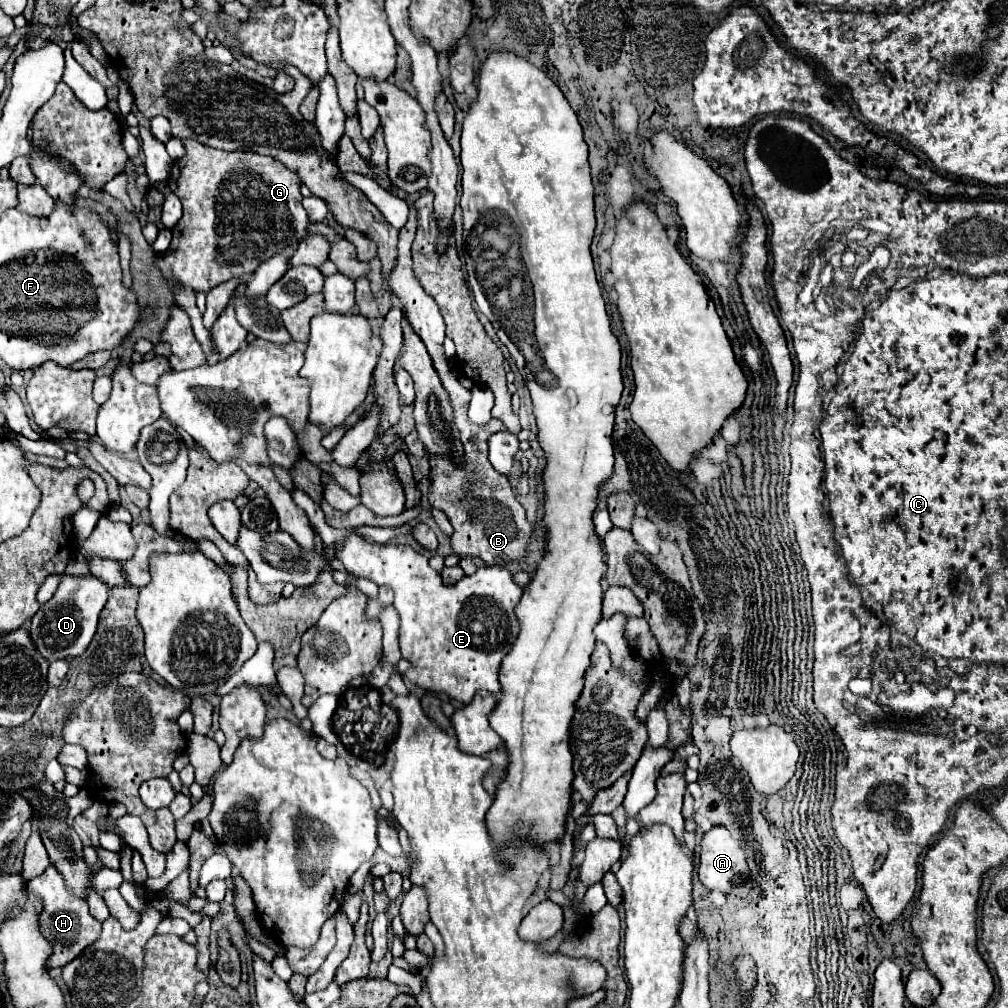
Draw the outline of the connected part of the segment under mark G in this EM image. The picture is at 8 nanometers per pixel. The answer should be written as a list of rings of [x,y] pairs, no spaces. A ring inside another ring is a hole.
[[[182,139],[182,145],[186,153],[180,161],[172,165],[168,185],[172,193],[180,197],[184,215],[172,229],[174,237],[168,251],[154,255],[156,267],[162,273],[170,291],[174,283],[180,283],[182,287],[190,287],[196,295],[208,293],[212,287],[228,281],[230,277],[252,275],[262,261],[270,259],[274,253],[280,253],[288,243],[296,243],[312,233],[324,233],[326,237],[334,235],[334,231],[324,225],[308,223],[306,211],[302,207],[300,179],[294,171],[286,169],[286,165],[282,165],[278,159],[264,157],[252,151],[228,153],[206,147],[194,139]]]

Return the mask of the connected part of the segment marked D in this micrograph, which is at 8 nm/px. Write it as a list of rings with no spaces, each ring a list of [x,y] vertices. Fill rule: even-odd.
[[[62,575],[62,581],[54,597],[40,607],[40,615],[38,617],[34,615],[30,623],[30,633],[38,651],[48,661],[72,659],[82,655],[96,633],[98,615],[104,609],[108,597],[110,597],[110,589],[94,575],[84,575],[84,577]]]

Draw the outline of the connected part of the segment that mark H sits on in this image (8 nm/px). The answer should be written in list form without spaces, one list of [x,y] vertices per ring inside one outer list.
[[[50,865],[40,877],[28,881],[26,885],[28,893],[34,893],[36,897],[42,899],[42,913],[40,913],[40,933],[50,941],[52,945],[52,955],[46,961],[46,967],[64,967],[66,963],[70,963],[74,957],[78,957],[82,953],[82,949],[86,949],[90,943],[94,943],[100,935],[100,921],[96,921],[90,913],[88,913],[88,905],[84,899],[74,897],[64,883],[62,873],[58,873],[58,869],[54,869],[54,865]]]

